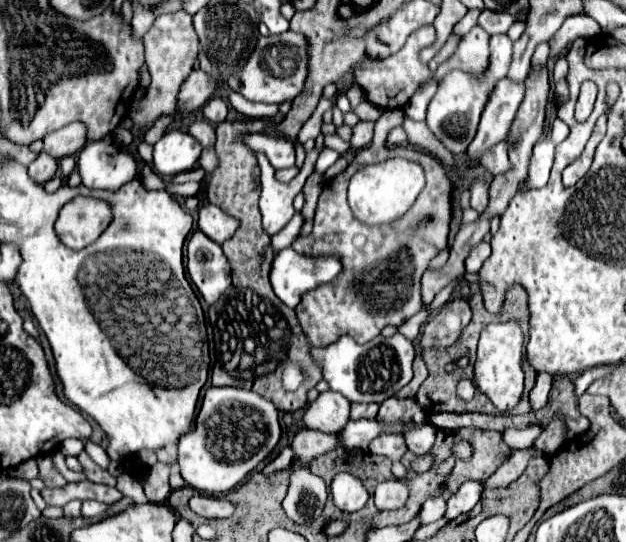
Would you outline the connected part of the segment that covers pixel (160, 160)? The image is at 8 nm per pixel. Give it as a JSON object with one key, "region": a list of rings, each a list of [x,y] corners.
{"region":[[[168,130],[154,144],[154,170],[160,176],[176,176],[192,170],[202,146],[196,138],[180,130]]]}

